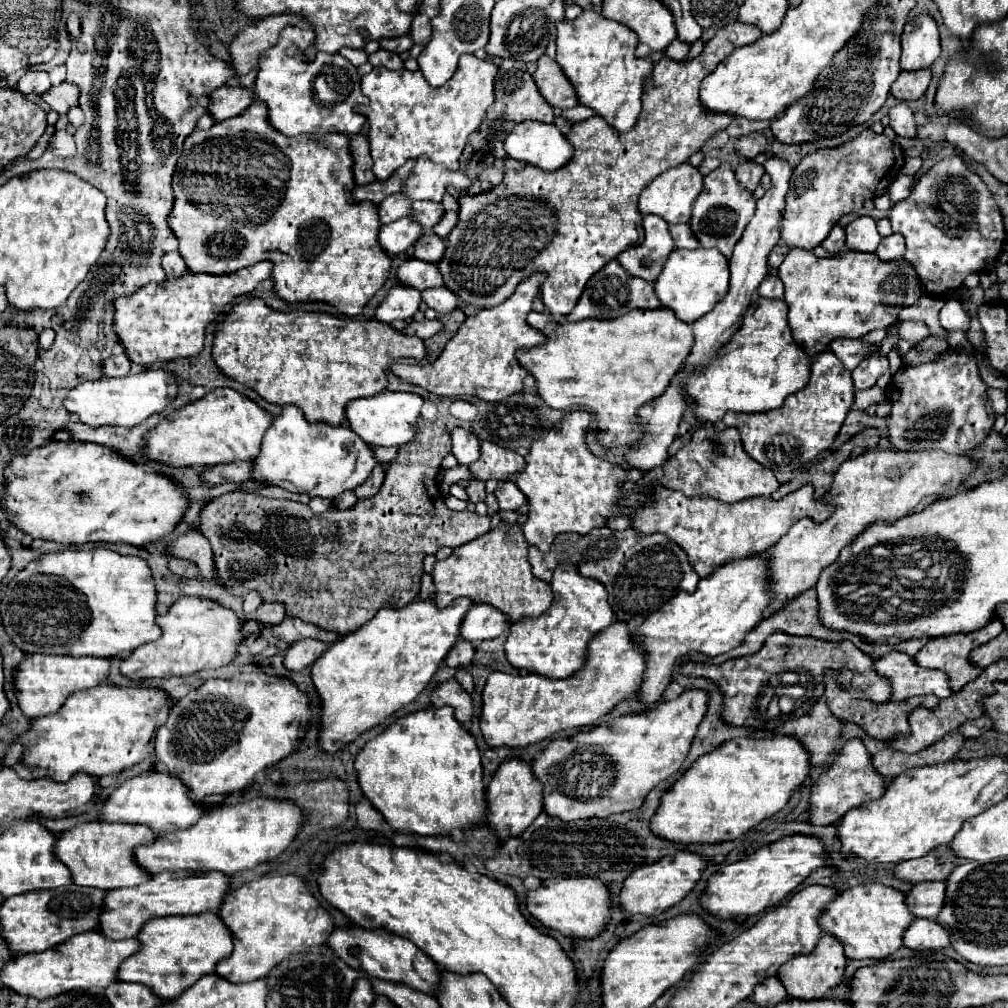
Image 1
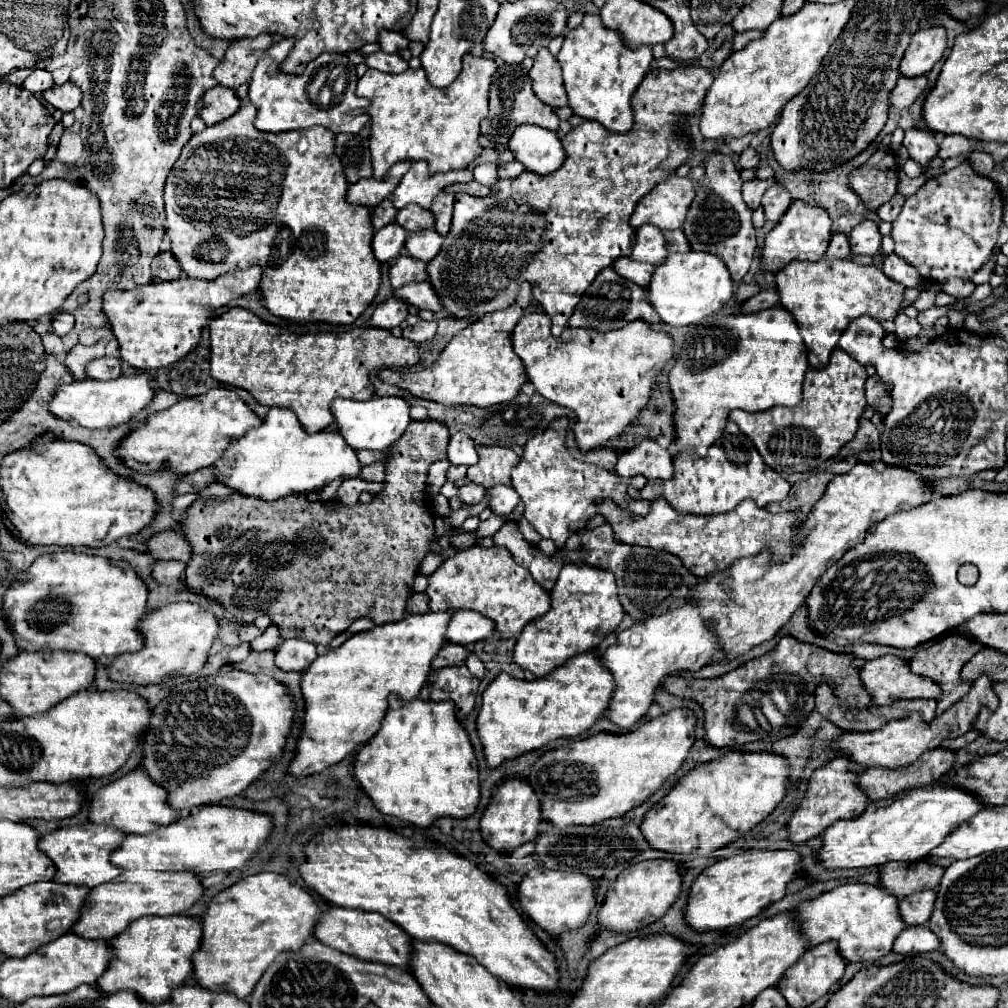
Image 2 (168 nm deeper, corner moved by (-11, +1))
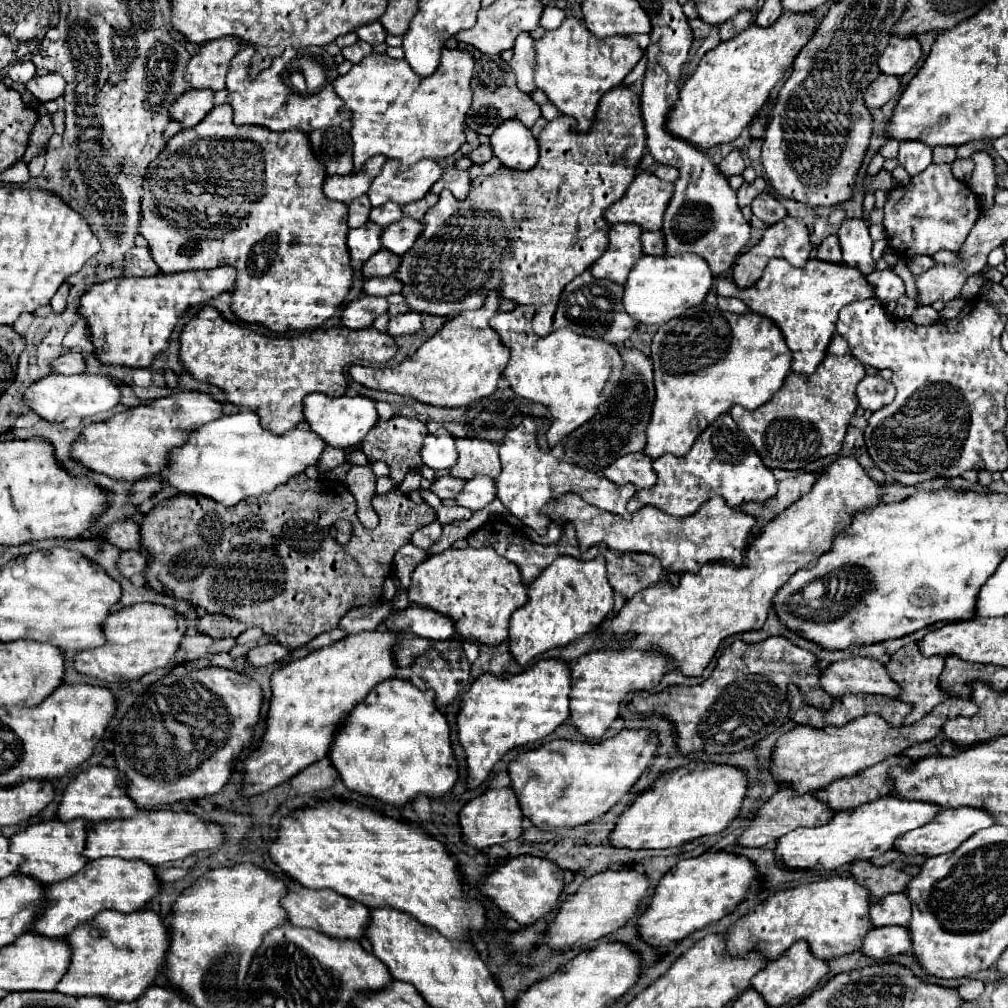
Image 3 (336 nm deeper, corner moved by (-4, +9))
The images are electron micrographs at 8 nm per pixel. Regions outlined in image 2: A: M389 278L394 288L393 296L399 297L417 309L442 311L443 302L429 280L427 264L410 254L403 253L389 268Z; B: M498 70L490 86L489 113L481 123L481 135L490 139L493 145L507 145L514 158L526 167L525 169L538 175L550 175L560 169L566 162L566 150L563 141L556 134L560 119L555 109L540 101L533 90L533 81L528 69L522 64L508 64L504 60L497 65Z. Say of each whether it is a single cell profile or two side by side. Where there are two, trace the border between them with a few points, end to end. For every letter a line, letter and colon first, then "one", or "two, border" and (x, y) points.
A: two, border (428, 280), (406, 284), (394, 290)
B: two, border (555, 131), (538, 124), (525, 122), (520, 124), (511, 133), (507, 144)

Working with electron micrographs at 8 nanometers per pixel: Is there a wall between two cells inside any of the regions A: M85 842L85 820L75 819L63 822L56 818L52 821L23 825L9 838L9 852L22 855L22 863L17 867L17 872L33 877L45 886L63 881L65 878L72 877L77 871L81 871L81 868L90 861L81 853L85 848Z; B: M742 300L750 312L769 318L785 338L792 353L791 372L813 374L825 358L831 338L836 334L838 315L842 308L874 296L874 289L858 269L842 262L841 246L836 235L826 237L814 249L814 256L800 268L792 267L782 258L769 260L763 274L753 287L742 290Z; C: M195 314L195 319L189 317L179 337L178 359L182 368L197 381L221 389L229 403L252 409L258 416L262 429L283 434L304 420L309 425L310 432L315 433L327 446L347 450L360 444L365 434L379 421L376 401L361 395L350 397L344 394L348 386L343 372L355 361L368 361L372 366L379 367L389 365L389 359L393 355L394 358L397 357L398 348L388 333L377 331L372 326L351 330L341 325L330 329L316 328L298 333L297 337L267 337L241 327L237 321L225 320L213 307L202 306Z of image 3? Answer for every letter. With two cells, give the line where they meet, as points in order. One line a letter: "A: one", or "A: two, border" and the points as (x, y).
A: one
B: two, border (813, 256), (829, 263), (842, 262)
C: two, border (344, 394), (328, 396), (322, 392), (310, 392), (301, 401), (301, 416), (304, 419)

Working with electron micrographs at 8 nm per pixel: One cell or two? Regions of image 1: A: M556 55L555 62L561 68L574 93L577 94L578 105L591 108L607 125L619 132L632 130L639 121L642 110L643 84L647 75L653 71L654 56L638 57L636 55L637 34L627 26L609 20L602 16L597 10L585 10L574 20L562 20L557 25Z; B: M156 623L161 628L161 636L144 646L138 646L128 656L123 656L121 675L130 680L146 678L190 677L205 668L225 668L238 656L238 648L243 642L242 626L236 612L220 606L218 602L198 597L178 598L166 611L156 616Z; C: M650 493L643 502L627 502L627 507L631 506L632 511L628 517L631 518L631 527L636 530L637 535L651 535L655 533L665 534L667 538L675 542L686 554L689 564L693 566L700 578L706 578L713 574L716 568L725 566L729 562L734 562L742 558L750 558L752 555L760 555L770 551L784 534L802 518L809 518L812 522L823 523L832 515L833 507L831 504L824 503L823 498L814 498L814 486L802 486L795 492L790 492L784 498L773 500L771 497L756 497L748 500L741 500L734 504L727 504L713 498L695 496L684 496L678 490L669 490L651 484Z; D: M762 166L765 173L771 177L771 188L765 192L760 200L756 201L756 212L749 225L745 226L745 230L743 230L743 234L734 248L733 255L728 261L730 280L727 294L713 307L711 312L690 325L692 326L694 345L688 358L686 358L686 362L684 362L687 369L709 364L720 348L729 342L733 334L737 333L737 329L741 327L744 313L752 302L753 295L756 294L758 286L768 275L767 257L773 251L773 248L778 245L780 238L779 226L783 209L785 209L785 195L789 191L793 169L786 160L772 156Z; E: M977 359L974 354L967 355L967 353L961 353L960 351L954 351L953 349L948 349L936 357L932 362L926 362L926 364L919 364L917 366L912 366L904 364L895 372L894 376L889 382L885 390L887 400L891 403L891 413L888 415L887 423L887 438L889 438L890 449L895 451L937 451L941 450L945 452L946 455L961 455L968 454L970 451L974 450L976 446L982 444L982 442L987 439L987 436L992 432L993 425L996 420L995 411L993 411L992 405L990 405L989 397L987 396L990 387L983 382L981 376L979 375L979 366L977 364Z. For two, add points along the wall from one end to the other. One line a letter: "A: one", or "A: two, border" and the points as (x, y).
A: one
B: one
C: one
D: one
E: one

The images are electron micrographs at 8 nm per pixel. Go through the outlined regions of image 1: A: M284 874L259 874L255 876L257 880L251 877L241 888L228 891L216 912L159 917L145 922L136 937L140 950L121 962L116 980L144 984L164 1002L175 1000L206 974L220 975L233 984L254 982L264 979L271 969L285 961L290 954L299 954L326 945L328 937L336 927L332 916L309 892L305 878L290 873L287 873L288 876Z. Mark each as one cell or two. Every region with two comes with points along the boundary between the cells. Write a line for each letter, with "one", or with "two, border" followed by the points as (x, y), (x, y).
A: two, border (215, 912), (230, 933), (232, 949), (228, 955), (223, 957), (214, 966), (214, 972)

